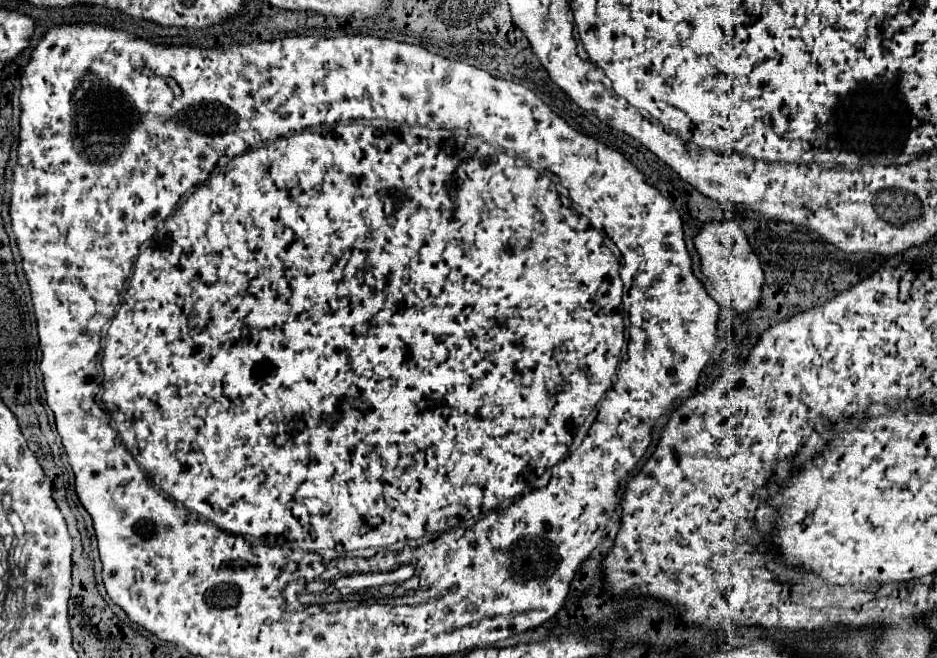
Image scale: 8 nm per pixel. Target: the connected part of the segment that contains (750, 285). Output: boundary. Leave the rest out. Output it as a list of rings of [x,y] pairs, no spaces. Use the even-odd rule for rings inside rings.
[[[733,220],[706,221],[700,227],[698,235],[694,237],[694,247],[702,259],[702,273],[716,287],[714,289],[716,293],[712,293],[712,297],[722,307],[732,307],[736,313],[750,313],[760,303],[764,273],[762,273],[756,253],[752,251],[750,243],[748,243],[746,233]]]

